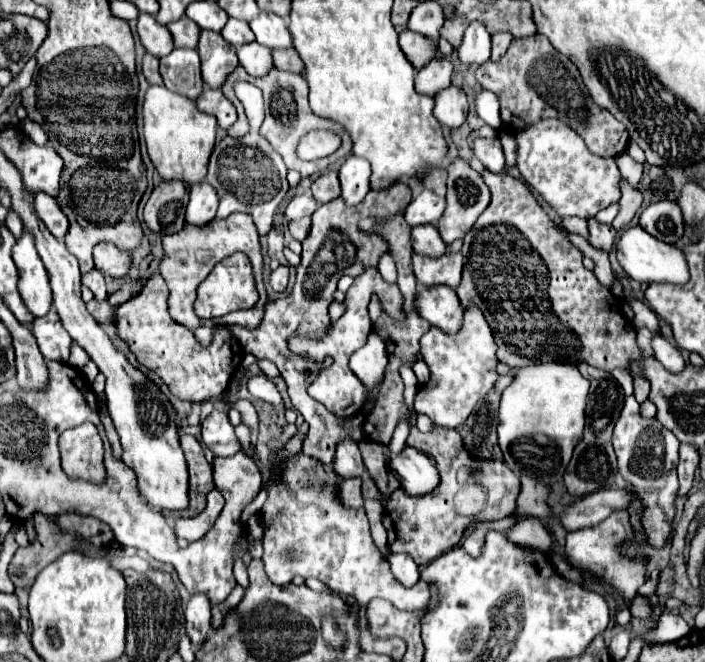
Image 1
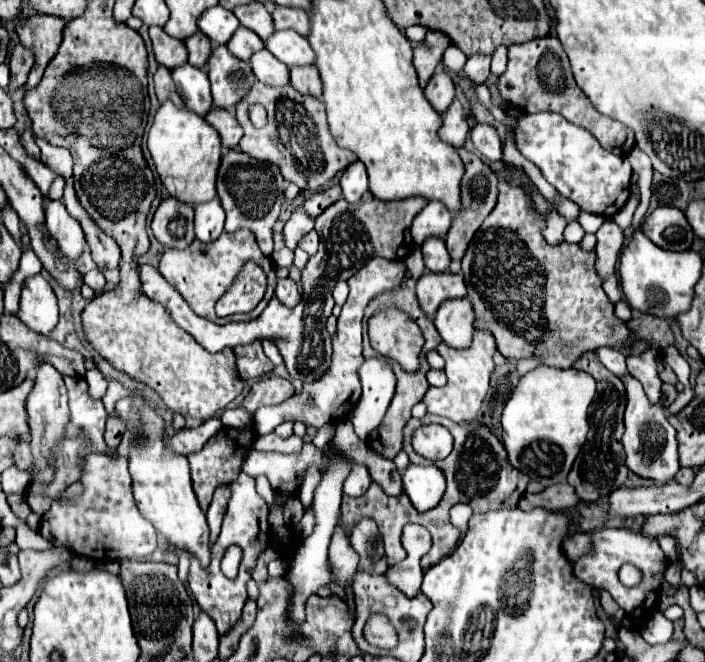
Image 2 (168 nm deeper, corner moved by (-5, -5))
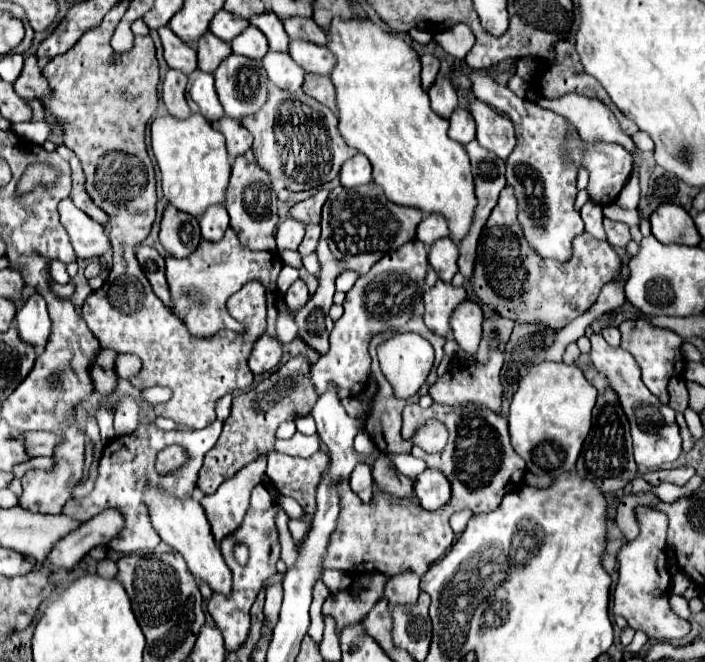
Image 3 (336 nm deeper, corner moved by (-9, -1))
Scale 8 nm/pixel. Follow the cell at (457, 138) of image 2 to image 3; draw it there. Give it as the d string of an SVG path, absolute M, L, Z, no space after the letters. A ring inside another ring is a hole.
M457 107L455 113L449 119L451 127L449 127L449 137L461 145L467 145L469 141L475 139L475 121L471 117L471 113L463 107Z

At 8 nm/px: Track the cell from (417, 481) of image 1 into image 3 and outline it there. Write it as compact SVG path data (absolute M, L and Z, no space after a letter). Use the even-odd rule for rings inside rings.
M427 469L415 479L415 495L421 501L421 507L427 511L437 511L451 499L451 485L443 473Z

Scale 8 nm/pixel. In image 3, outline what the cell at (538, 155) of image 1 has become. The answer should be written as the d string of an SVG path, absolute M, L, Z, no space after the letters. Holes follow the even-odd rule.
M575 129L569 131L569 139L565 143L565 155L569 161L575 161L577 167L585 165L589 169L589 195L595 203L601 205L609 205L615 203L617 195L621 193L623 185L627 183L627 177L631 175L633 169L633 155L623 149L621 145L615 143L597 143L597 145L583 145L579 141L579 135L575 133Z

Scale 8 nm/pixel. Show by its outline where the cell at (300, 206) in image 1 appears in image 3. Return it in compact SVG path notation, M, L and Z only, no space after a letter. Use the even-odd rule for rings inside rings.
M287 217L283 223L277 225L277 251L289 249L289 251L297 251L297 247L301 245L305 235L305 225L299 225L299 221L295 221L293 217Z

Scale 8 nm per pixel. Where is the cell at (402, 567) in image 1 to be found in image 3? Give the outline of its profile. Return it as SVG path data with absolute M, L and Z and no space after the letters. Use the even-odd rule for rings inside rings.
M405 571L399 575L389 577L385 585L385 597L391 607L395 605L413 605L417 603L421 589L419 589L419 575Z

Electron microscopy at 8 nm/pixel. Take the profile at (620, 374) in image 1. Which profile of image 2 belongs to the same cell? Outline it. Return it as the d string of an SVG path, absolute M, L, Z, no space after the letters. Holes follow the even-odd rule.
M599 349L597 351L601 363L611 371L615 373L617 377L623 377L627 375L627 367L625 367L625 357L619 353L619 351L613 351L613 349Z

